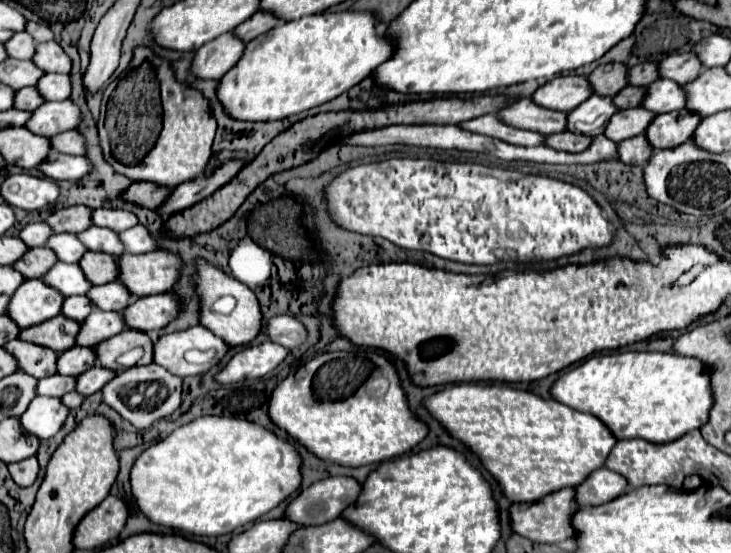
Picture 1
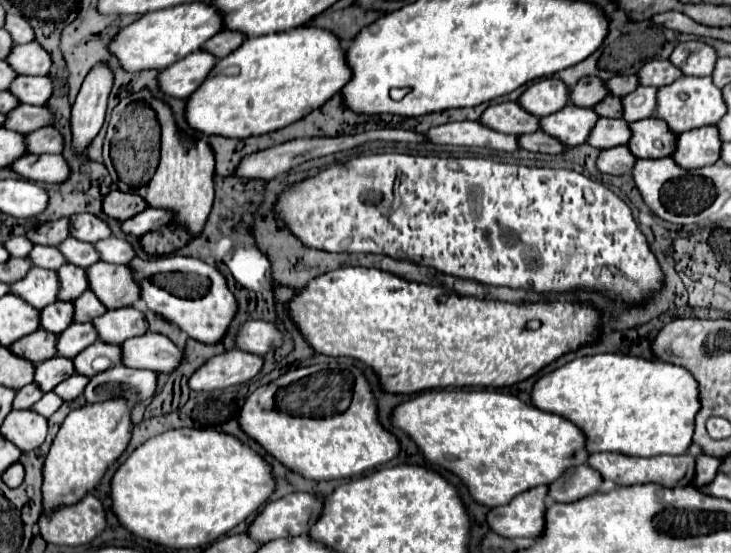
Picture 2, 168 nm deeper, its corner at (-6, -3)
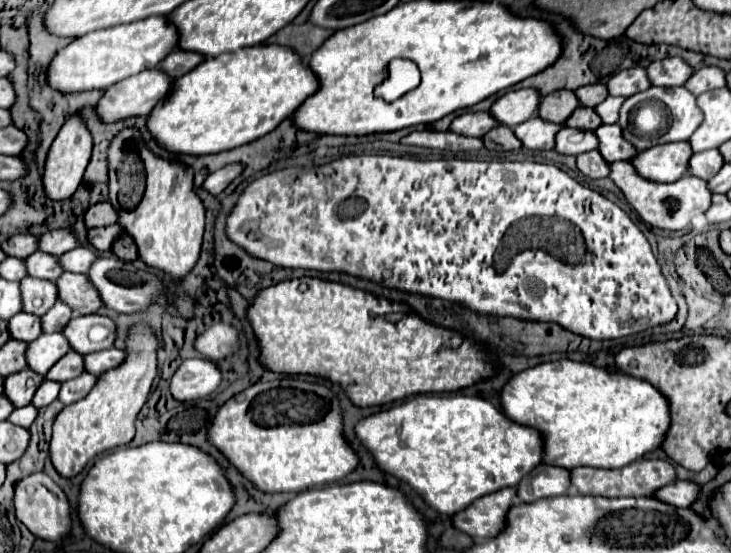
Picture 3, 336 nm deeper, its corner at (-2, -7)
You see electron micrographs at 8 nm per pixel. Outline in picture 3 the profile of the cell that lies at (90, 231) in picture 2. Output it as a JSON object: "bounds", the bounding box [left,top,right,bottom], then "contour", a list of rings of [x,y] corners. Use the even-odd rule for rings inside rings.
{"bounds":[39,227,79,255],"contour":[[[67,227],[67,229],[53,229],[53,231],[45,233],[41,237],[41,247],[39,249],[45,251],[45,253],[63,255],[63,253],[75,249],[75,247],[79,247],[79,239],[77,239],[75,231]]]}

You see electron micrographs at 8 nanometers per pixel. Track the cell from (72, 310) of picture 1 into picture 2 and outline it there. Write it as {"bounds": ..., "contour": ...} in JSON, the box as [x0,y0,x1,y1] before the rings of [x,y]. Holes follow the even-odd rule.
{"bounds":[41,303,73,333],"contour":[[[51,303],[41,309],[41,329],[49,333],[61,333],[73,319],[73,305],[67,303]]]}

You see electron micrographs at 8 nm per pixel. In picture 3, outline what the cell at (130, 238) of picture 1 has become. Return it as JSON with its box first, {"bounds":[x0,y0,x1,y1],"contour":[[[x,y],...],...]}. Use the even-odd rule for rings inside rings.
{"bounds":[61,247,97,273],"contour":[[[77,247],[65,255],[61,255],[61,265],[65,271],[79,271],[85,273],[97,261],[97,253],[91,247]]]}

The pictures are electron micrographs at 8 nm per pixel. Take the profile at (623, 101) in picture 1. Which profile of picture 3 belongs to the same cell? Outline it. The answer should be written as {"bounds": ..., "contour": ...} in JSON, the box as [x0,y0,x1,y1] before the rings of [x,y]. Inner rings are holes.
{"bounds":[565,107,603,129],"contour":[[[577,107],[577,111],[571,115],[571,119],[565,121],[565,125],[569,127],[577,127],[577,129],[597,129],[603,125],[601,117],[595,113],[595,109],[591,107]]]}

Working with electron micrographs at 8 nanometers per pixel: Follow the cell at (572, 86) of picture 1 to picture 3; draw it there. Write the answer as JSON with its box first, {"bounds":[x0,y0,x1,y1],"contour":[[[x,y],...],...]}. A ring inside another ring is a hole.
{"bounds":[491,89,541,127],"contour":[[[517,89],[497,99],[491,111],[493,115],[497,115],[497,119],[501,119],[501,125],[517,127],[519,123],[537,115],[539,103],[541,103],[541,93],[537,89]]]}

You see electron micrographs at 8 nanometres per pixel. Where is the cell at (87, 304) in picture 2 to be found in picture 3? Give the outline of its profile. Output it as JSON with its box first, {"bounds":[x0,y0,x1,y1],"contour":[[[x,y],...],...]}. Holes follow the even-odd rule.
{"bounds":[41,301,73,333],"contour":[[[57,301],[57,303],[51,307],[51,311],[47,311],[47,313],[45,313],[45,317],[41,317],[41,319],[43,319],[45,333],[63,331],[71,317],[73,317],[73,309],[69,309],[69,307],[67,307],[67,303],[63,305],[63,301]]]}

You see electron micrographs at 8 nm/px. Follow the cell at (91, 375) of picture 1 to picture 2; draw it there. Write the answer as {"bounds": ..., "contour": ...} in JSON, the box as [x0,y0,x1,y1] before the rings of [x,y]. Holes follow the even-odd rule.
{"bounds":[53,375,89,401],"contour":[[[71,375],[69,379],[61,381],[53,391],[63,399],[63,401],[71,401],[75,397],[79,397],[85,389],[85,385],[89,383],[89,377],[83,377],[83,375]]]}

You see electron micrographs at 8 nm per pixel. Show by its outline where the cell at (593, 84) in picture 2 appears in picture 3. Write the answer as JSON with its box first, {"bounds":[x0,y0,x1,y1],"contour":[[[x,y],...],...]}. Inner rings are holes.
{"bounds":[539,91,581,123],"contour":[[[555,91],[541,99],[539,115],[553,123],[565,123],[579,105],[581,103],[573,91]]]}

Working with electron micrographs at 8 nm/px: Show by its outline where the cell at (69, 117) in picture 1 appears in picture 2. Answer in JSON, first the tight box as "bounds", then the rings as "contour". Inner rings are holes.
{"bounds":[5,105,53,135],"contour":[[[17,105],[17,109],[13,109],[5,115],[5,129],[25,135],[25,133],[31,133],[39,127],[51,125],[51,119],[53,119],[53,115],[45,107]]]}

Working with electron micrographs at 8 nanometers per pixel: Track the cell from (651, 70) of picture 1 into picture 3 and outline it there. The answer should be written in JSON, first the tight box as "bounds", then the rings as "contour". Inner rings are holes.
{"bounds":[575,85,607,107],"contour":[[[587,85],[587,87],[581,87],[579,91],[575,91],[577,97],[581,99],[581,105],[587,105],[587,107],[595,107],[599,105],[607,95],[607,85]]]}

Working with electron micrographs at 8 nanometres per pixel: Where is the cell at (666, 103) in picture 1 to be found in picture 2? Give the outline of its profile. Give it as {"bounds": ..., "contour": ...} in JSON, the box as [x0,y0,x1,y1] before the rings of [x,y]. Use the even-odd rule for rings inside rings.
{"bounds":[621,87,657,123],"contour":[[[637,87],[633,93],[621,97],[623,101],[623,117],[627,123],[647,119],[655,111],[655,95],[657,87]]]}

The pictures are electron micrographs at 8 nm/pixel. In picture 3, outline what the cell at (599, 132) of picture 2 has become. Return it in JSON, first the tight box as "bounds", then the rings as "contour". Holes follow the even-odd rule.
{"bounds":[555,127,599,155],"contour":[[[565,127],[557,135],[555,151],[567,153],[567,155],[581,155],[581,153],[593,151],[597,147],[599,147],[599,139],[597,139],[597,135],[593,131]]]}

